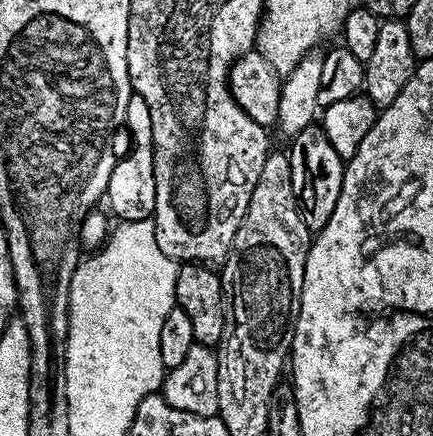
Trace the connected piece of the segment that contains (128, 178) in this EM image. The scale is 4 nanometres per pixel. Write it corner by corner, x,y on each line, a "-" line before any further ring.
132,94
127,107
126,131
131,131
131,153
116,163
111,171
105,193
106,203
111,203
120,221
150,220
155,211
155,175
153,174
153,122
145,98

